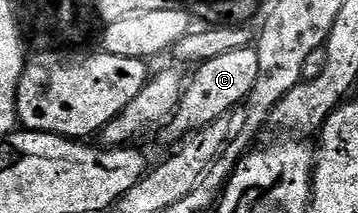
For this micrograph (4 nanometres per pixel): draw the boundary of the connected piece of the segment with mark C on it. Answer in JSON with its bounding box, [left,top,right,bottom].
[169,46,257,134]

